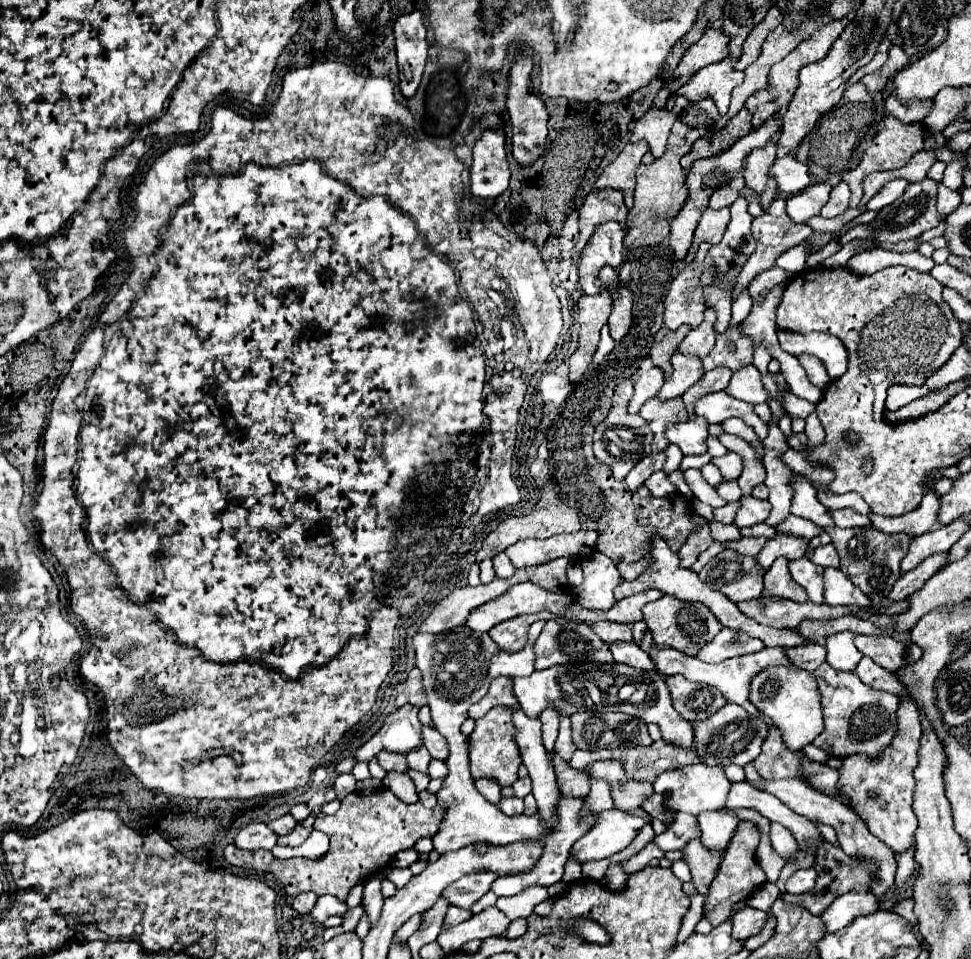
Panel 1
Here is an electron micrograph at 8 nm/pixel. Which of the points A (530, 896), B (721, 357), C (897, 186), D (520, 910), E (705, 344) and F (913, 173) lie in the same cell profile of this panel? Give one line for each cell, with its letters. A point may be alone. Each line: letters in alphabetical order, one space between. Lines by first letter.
A D
B
C
E
F

